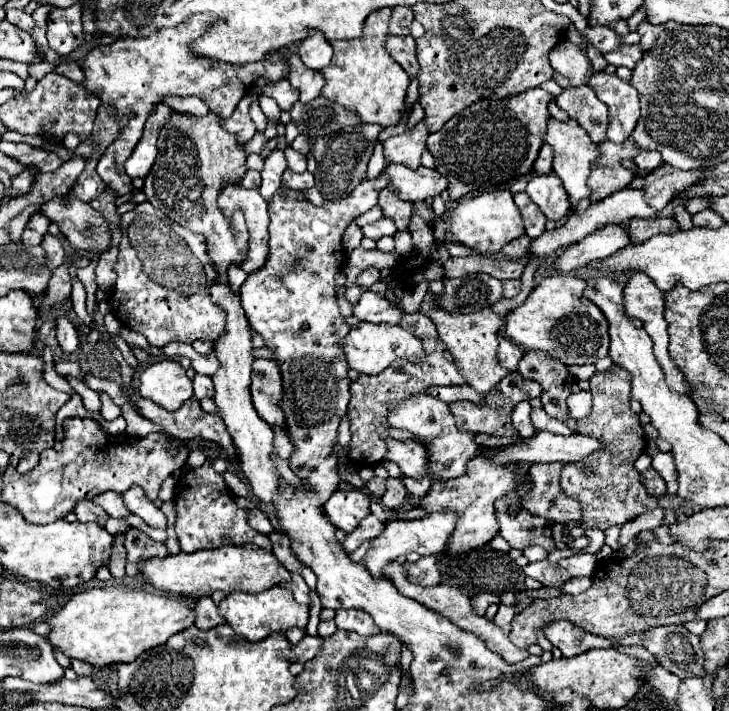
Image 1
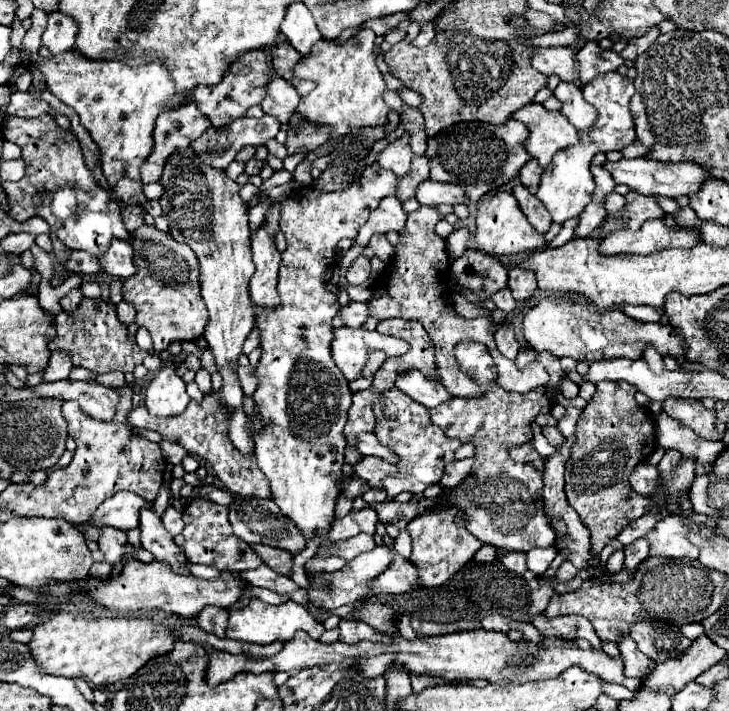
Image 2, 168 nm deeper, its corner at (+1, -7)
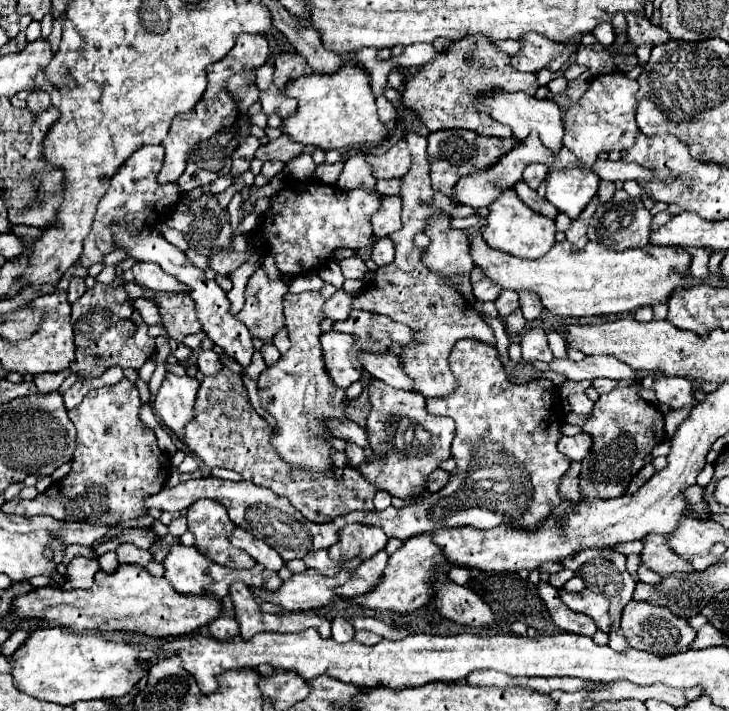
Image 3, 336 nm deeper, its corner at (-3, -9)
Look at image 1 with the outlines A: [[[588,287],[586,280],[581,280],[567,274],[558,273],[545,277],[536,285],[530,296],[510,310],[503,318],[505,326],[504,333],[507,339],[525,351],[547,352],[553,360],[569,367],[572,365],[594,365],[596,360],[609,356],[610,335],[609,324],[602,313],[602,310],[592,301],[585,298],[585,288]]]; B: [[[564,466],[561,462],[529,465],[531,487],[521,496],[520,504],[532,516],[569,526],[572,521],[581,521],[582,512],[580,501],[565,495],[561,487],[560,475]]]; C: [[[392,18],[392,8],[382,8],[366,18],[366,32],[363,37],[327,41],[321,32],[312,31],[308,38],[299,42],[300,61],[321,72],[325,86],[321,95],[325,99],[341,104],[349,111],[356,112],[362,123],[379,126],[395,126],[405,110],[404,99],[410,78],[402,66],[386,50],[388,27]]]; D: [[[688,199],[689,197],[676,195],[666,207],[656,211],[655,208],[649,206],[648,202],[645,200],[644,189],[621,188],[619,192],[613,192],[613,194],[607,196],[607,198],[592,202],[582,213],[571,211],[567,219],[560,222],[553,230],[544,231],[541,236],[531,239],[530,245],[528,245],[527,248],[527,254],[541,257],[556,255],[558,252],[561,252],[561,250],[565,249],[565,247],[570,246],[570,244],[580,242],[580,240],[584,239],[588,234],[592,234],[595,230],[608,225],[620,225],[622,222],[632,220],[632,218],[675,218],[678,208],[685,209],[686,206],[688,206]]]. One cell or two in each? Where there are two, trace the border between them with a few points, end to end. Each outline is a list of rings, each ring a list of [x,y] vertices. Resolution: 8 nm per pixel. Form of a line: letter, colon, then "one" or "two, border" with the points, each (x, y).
A: one
B: one
C: two, border (330, 42), (332, 48), (330, 63), (320, 71)
D: one

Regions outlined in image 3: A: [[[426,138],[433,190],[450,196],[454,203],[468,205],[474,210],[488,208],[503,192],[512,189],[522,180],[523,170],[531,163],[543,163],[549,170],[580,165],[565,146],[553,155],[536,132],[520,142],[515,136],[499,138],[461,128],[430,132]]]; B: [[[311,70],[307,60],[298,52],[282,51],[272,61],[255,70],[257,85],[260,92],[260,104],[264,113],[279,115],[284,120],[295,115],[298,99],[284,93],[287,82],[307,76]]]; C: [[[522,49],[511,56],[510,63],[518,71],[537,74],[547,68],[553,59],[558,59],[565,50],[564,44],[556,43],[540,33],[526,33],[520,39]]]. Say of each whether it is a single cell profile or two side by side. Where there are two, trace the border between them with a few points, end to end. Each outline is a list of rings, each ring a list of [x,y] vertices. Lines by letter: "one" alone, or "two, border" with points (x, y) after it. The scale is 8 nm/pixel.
A: two, border (519, 144), (492, 166), (474, 175), (463, 176), (451, 189), (450, 196)
B: two, border (272, 60), (272, 80), (283, 90)
C: one

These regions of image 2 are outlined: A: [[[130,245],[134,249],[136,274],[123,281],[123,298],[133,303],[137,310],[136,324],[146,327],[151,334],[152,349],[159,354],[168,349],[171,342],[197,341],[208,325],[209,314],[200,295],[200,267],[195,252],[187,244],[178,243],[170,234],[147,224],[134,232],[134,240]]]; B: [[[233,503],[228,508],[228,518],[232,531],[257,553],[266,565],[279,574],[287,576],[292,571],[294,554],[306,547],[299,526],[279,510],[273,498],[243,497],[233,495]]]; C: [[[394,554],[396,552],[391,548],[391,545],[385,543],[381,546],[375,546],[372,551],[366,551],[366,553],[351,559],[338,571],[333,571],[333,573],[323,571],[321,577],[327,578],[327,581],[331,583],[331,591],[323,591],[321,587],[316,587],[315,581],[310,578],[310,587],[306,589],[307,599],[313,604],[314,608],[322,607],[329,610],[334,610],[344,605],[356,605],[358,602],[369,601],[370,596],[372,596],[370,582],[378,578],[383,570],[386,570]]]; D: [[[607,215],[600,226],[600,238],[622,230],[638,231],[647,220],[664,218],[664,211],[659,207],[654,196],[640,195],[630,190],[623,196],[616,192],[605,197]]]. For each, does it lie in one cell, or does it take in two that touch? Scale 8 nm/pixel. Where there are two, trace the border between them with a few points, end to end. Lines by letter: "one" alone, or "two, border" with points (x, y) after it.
A: one
B: two, border (249, 545), (251, 543), (269, 544), (288, 550), (293, 554)
C: one
D: two, border (625, 196), (623, 206), (615, 214), (607, 212)

